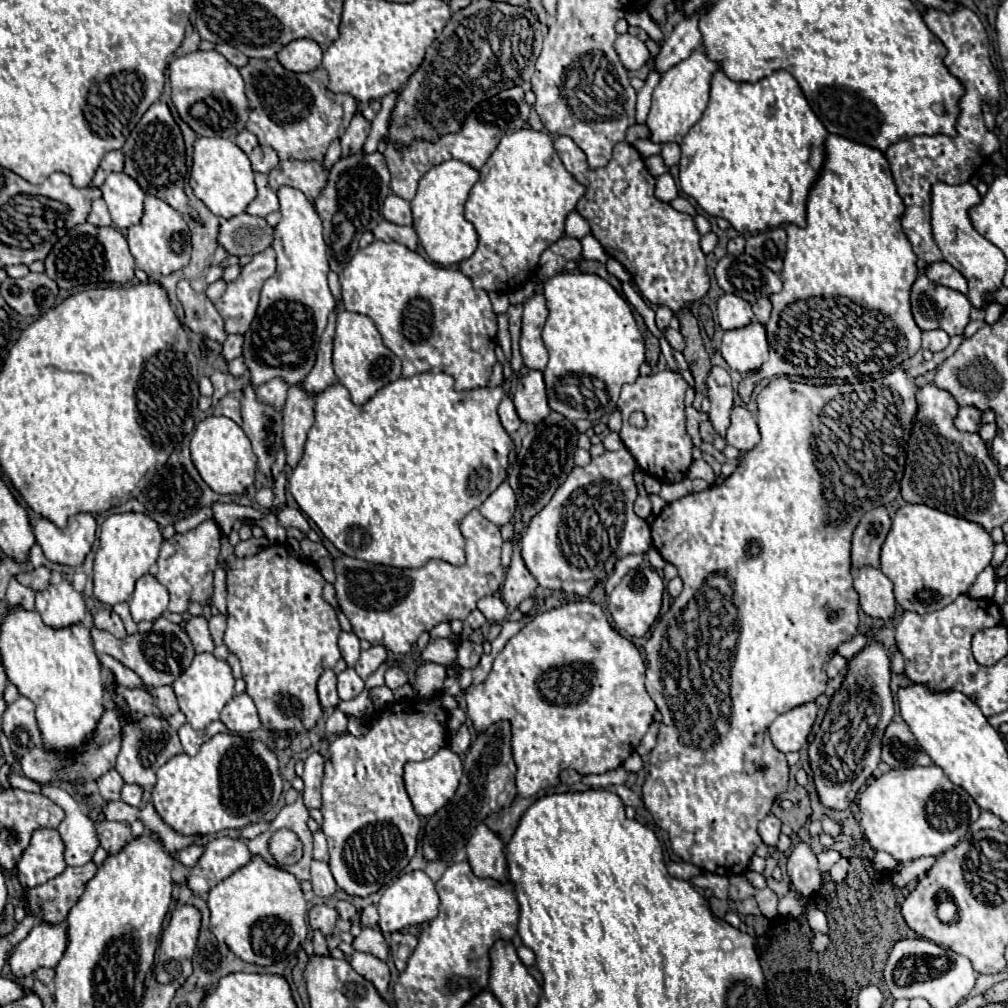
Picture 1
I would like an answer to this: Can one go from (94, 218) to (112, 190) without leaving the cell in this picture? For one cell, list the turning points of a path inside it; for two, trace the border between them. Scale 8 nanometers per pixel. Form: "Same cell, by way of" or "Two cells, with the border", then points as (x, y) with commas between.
Two cells, with the border (105, 202), (109, 214), (112, 218), (112, 225)

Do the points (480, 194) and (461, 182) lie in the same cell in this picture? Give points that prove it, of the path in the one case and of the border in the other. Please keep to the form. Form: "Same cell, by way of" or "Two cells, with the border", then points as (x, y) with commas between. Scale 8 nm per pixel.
Two cells, with the border (477, 249), (479, 235), (473, 224), (465, 218), (465, 204), (467, 203), (471, 188), (479, 179), (479, 170)

